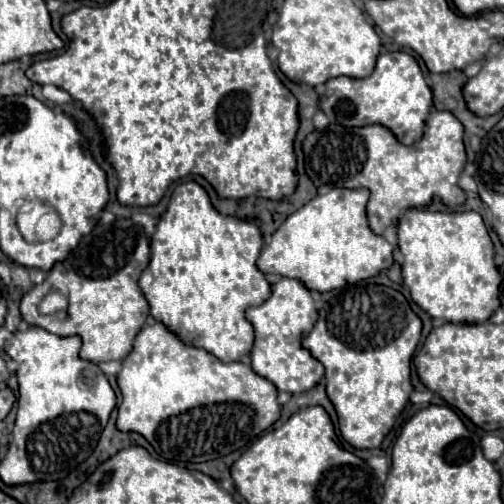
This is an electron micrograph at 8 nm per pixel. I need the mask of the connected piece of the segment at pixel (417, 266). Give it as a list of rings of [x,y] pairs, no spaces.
[[[407,209],[399,217],[397,243],[403,255],[403,283],[429,317],[449,323],[485,323],[499,307],[501,273],[493,263],[493,243],[479,213]]]

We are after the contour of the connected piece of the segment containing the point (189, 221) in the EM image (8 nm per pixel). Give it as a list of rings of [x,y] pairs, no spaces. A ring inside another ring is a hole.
[[[195,181],[175,187],[167,211],[161,215],[151,237],[151,261],[139,277],[139,287],[149,303],[149,315],[163,323],[183,343],[201,347],[223,363],[241,361],[253,347],[253,327],[245,319],[245,309],[261,305],[271,295],[271,285],[257,269],[255,261],[261,253],[261,231],[251,221],[221,215],[213,209],[209,195]]]

